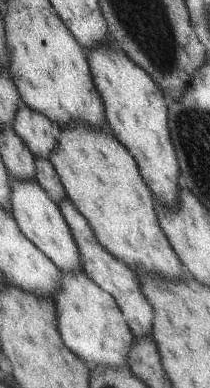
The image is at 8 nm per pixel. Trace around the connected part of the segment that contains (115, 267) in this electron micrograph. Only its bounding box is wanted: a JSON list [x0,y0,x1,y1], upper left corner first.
[58,196,152,338]

